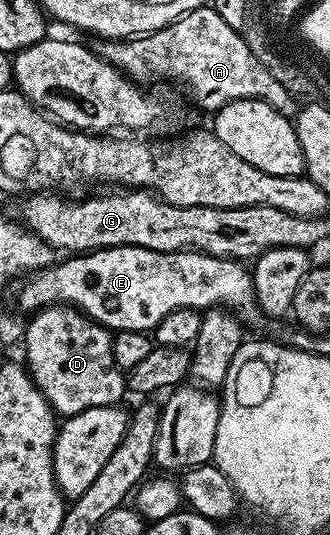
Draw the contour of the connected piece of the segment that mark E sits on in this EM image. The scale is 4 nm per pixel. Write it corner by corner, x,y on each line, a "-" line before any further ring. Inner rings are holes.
105,247
101,251
93,251
90,253
79,253
74,257
67,257
62,261
56,261
49,267
42,267
40,271
32,271
22,280
23,283
19,287
19,307
23,311
29,311
28,313
36,313
45,307
51,307
55,304
66,304
76,307
78,311
83,312
84,315
88,315
90,319
94,319
96,323
100,323
102,327
110,329
112,332
116,331
145,331
148,333
154,332
155,327
165,317
169,317
171,311
177,309
193,309
200,313
208,309
223,308
231,312
240,324
246,325
248,328
255,327
259,322
265,319
264,313
259,308
259,302
255,299
255,281
250,270
247,271
242,262
237,259
222,259
216,255
205,255
202,251
154,251
153,249
145,249
144,247

